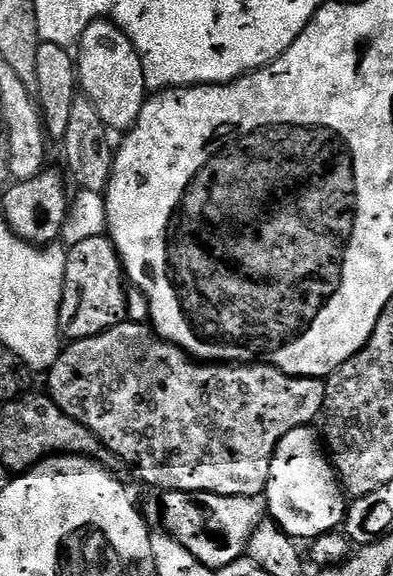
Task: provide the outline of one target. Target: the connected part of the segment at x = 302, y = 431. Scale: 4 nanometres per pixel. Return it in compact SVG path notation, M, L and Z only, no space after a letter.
M306 425L286 432L270 464L266 510L271 521L277 522L294 540L311 540L333 533L343 523L346 513L346 491L340 485L336 467L322 449L317 431L315 434L312 429Z

